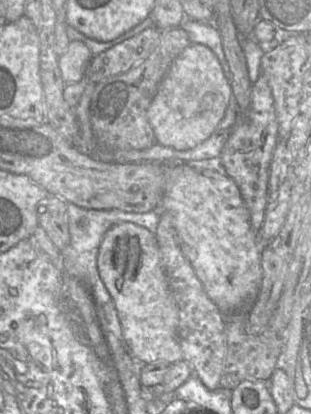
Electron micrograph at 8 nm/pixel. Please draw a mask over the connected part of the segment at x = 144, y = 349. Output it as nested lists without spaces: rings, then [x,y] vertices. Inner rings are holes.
[[[132,222],[113,225],[99,246],[97,269],[115,304],[131,356],[141,364],[183,360],[177,336],[179,310],[161,265],[155,234]]]

